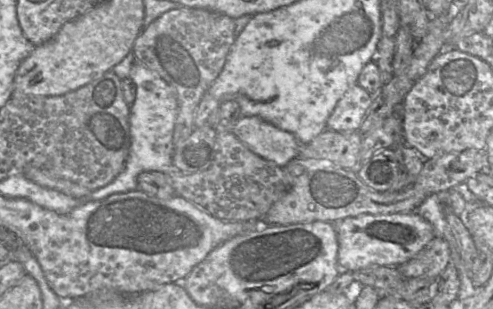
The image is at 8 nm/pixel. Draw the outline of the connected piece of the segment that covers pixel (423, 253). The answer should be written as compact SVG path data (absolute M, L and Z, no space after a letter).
M434 237L415 257L397 268L404 278L438 278L451 261L449 244Z

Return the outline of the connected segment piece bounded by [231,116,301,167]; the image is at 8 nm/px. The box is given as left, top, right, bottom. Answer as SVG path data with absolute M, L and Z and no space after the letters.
M241 117L231 132L253 153L279 167L299 155L301 145L293 134L259 117Z

